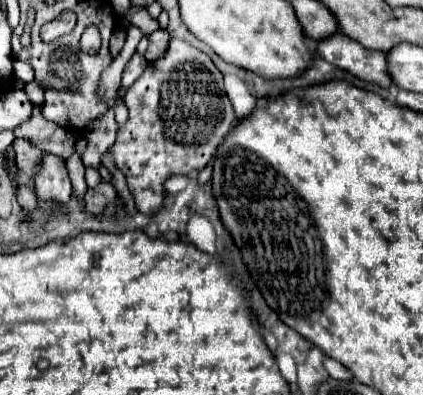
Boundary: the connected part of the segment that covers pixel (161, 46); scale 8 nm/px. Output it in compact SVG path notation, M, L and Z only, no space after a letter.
M163 30L153 32L153 34L149 36L149 48L147 48L147 52L145 52L145 58L147 58L149 62L161 58L161 56L165 54L165 50L167 50L167 44L169 44L169 34L167 34L167 32L163 32Z

